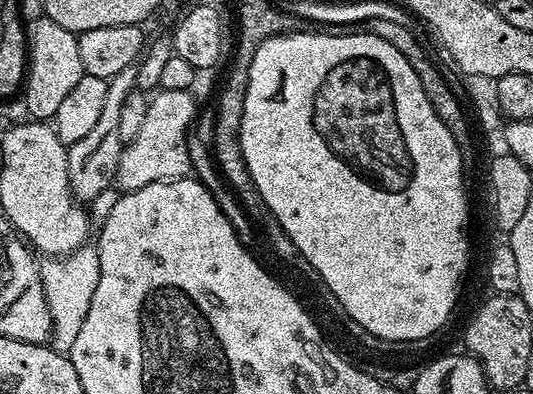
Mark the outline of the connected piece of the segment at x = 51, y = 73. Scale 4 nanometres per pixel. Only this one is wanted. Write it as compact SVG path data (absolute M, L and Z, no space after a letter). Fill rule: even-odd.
M42 16L39 19L28 22L25 39L29 46L29 59L27 62L27 72L23 82L23 94L25 93L25 109L30 118L38 121L48 122L59 111L63 99L79 83L79 79L85 76L83 59L79 59L79 43L77 42L78 34L67 31L67 27L59 27L55 19Z

